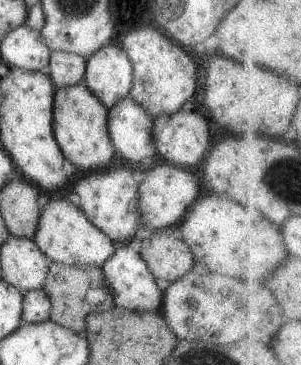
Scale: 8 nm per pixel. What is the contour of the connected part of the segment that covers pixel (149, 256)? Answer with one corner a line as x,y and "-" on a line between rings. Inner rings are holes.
164,228
136,243
146,266
158,280
174,282
190,272
195,258
173,228

